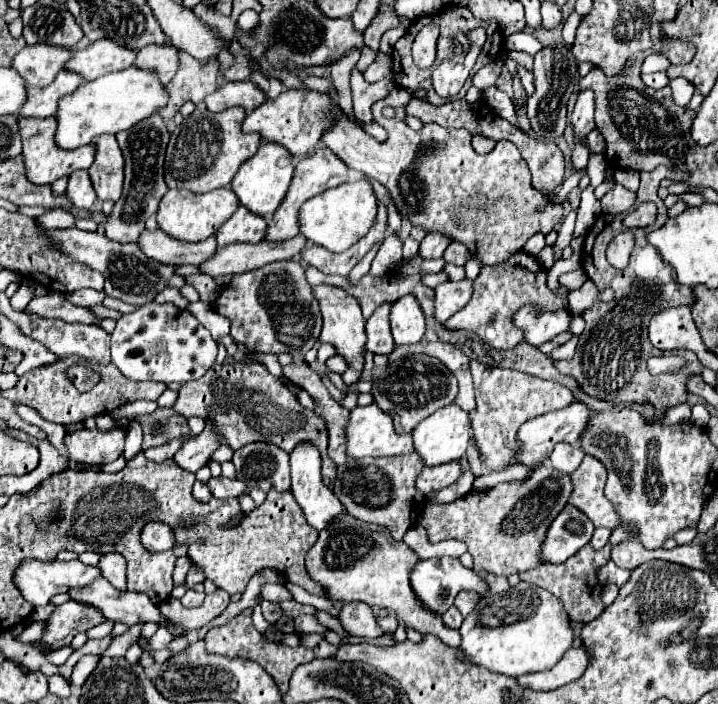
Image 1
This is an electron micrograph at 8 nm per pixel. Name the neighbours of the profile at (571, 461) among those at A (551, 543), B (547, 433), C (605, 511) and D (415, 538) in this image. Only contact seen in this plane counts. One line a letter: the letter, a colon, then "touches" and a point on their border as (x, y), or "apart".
A: apart
B: touches (559, 443)
C: touches (579, 465)
D: apart

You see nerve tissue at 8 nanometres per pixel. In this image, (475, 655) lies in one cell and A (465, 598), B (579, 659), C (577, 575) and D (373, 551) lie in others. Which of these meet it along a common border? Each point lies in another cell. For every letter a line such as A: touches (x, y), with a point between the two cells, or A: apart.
A: touches (473, 607)
B: touches (548, 668)
C: touches (551, 594)
D: touches (460, 638)

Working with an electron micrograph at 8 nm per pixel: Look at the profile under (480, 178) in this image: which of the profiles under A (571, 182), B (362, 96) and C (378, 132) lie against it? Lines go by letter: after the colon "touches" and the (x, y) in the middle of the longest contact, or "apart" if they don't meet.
A: touches (552, 203)
B: touches (379, 100)
C: touches (371, 135)

